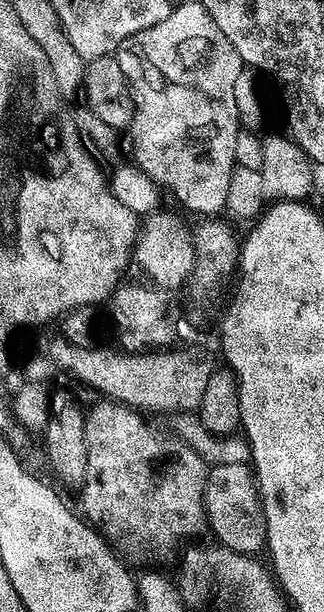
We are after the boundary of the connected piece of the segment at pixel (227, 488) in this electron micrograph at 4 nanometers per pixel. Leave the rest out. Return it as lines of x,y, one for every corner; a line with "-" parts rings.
231,460
221,461
221,466
216,466
204,475
204,516
207,529
212,529
212,534
217,543
230,548
239,554
259,555
265,549
266,528
264,527
264,509
260,507
260,495
256,485
256,479
249,467
243,462

